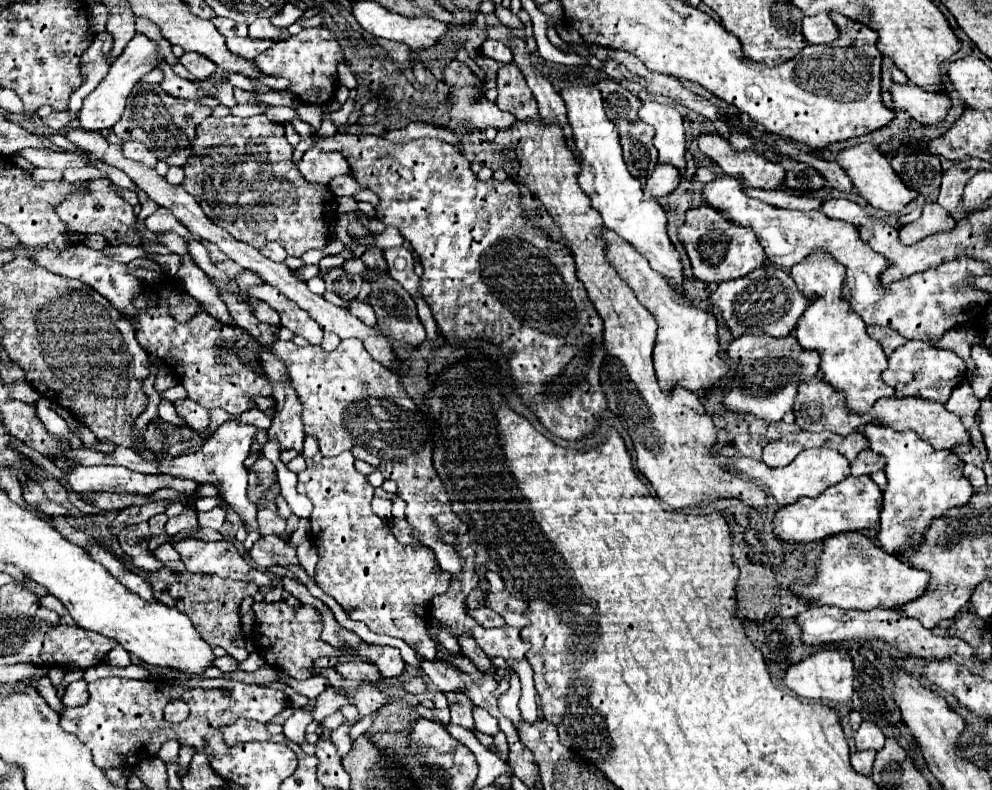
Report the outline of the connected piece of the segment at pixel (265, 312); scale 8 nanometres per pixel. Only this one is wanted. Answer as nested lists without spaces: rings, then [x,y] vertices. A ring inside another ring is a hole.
[[[248,303],[252,305],[252,311],[256,313],[256,319],[260,323],[270,323],[270,325],[280,325],[280,317],[276,309],[272,309],[268,303]]]

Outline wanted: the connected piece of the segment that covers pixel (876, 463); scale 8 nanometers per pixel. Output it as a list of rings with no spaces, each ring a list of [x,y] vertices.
[[[864,449],[854,461],[852,461],[852,475],[870,475],[874,471],[884,469],[886,463],[880,455],[876,455],[872,449]]]

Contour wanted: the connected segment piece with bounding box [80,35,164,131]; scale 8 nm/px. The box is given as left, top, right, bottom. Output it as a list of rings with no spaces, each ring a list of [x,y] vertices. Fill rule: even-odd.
[[[134,35],[134,39],[126,45],[126,51],[110,65],[108,75],[102,79],[102,83],[84,99],[84,105],[80,109],[80,127],[86,131],[102,131],[102,129],[112,129],[116,125],[116,121],[120,121],[124,107],[126,107],[126,99],[132,91],[132,87],[152,69],[156,69],[156,65],[164,61],[164,57],[158,53],[158,45],[156,41],[148,39],[146,35]]]

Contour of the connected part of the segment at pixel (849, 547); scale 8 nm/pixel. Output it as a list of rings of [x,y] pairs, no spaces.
[[[840,533],[822,541],[824,551],[820,553],[820,565],[816,567],[816,579],[812,585],[802,587],[794,581],[796,595],[816,601],[818,605],[836,605],[842,609],[894,609],[916,601],[928,587],[928,573],[920,571],[902,559],[884,553],[878,545],[860,533]]]

